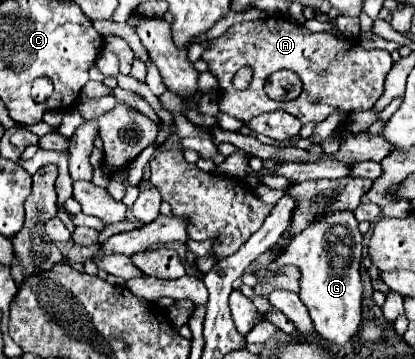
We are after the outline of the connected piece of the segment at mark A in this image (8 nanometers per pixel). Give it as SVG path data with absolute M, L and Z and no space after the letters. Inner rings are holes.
M270 16L260 22L242 22L232 26L232 30L212 40L202 58L210 64L210 72L218 76L222 88L222 96L218 100L220 110L242 122L248 122L258 114L272 112L276 106L296 116L302 124L322 122L336 108L346 112L370 110L384 92L384 78L392 68L392 58L386 50L364 50L356 40L340 40L324 32L314 34L302 24L282 16ZM242 66L250 66L254 70L252 82L246 90L238 90L232 84L234 74ZM281 69L294 70L304 82L304 90L296 100L272 102L264 92L268 74Z

